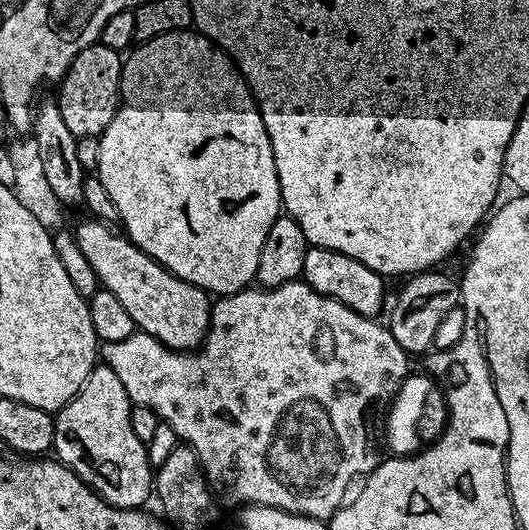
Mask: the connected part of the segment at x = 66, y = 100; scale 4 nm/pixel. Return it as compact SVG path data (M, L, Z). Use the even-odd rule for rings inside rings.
M100 44L83 48L79 56L70 64L65 77L60 79L61 86L55 91L59 113L67 123L67 128L78 139L83 136L100 136L111 124L121 101L121 68L123 58L120 53Z

